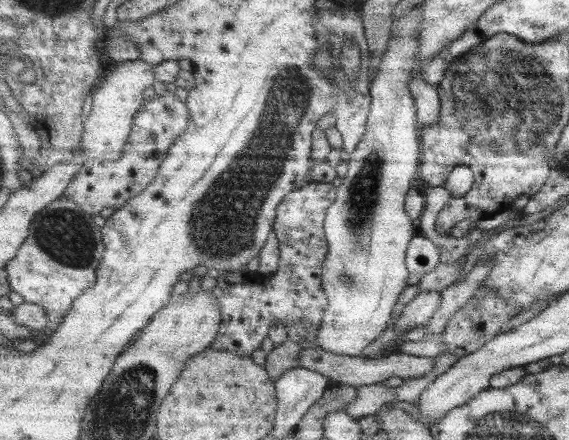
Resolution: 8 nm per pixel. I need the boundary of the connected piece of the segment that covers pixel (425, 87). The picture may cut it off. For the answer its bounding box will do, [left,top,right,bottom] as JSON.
[411,75,441,126]

